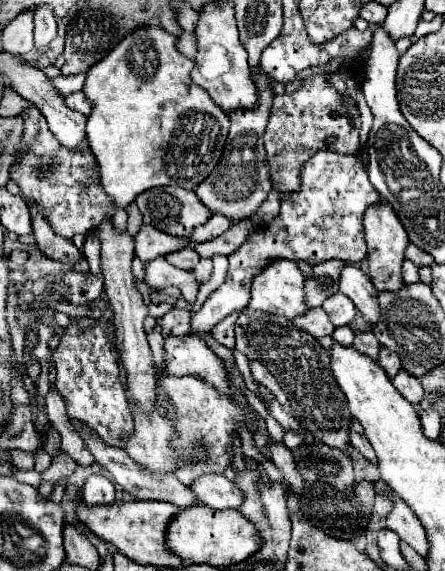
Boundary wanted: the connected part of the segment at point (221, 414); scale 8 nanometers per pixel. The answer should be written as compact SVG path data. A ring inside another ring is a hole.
M184 375L184 377L160 377L156 383L156 399L160 405L172 405L176 411L176 423L174 423L174 431L178 433L172 439L172 447L178 453L180 461L184 463L182 467L178 467L174 471L174 475L186 485L190 487L200 475L206 473L224 473L230 465L232 465L232 449L234 449L234 435L238 435L238 423L244 423L244 427L252 433L254 445L260 449L262 457L270 459L270 451L268 447L268 431L266 431L266 423L264 419L250 407L248 397L230 381L230 389L232 395L226 395L222 391L218 391L214 385L210 385L208 381L194 377L194 375ZM254 411L254 419L258 423L252 423L250 417L246 417L246 413ZM194 447L202 447L206 451L206 459L198 461L194 455Z

